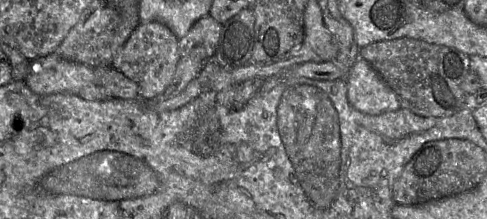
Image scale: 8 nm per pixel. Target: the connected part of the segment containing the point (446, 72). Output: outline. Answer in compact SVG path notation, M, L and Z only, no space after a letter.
M403 37L371 43L361 49L360 58L366 60L396 93L402 108L419 116L450 116L470 103L461 87L470 72L470 59L457 49Z

